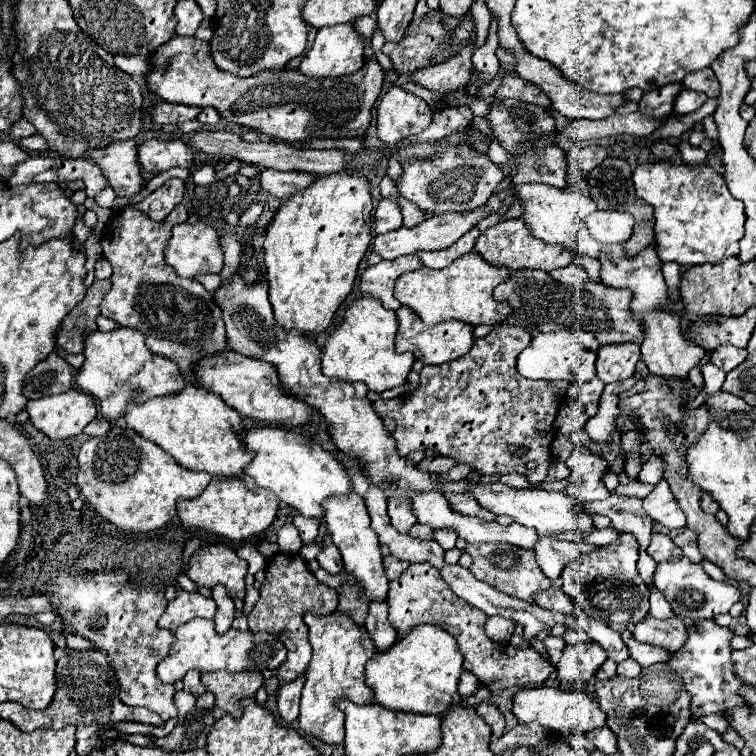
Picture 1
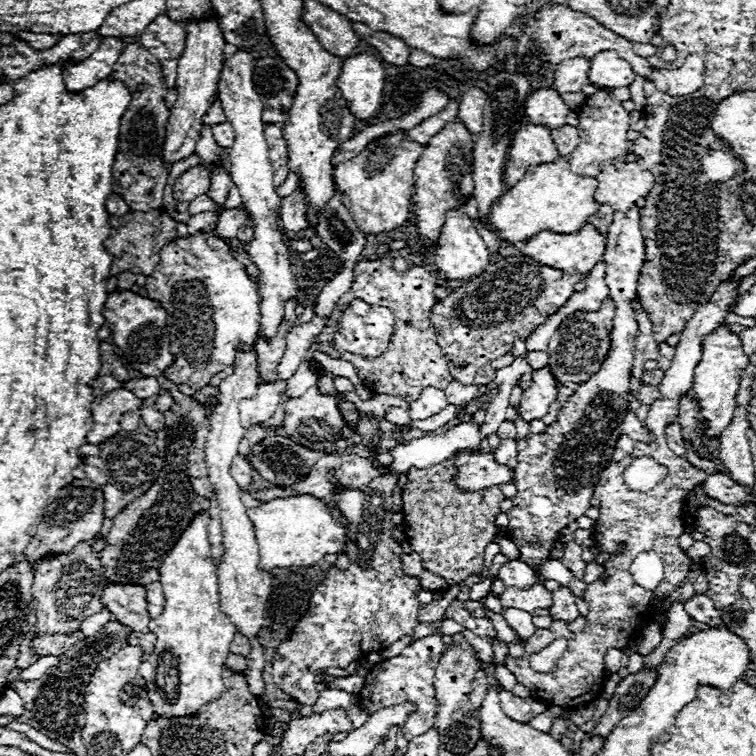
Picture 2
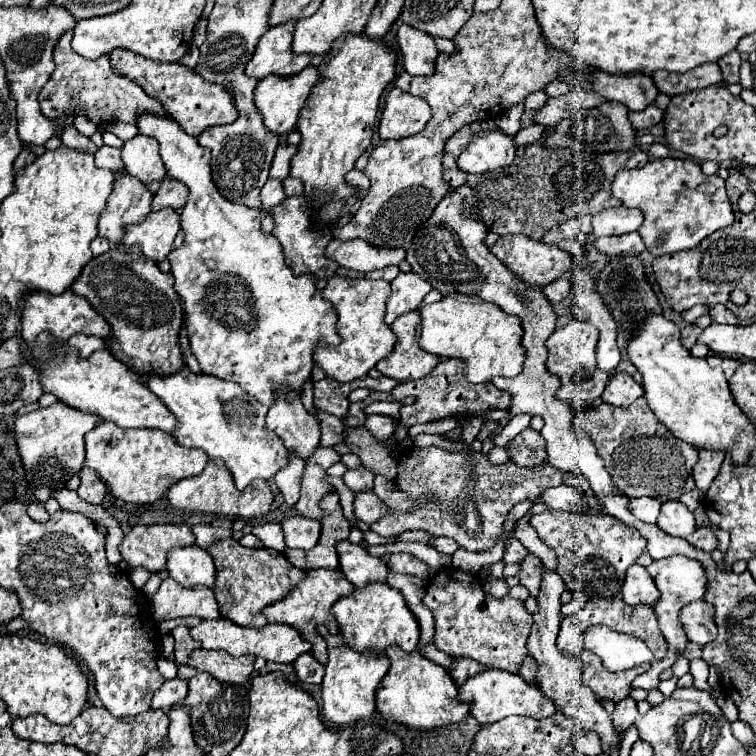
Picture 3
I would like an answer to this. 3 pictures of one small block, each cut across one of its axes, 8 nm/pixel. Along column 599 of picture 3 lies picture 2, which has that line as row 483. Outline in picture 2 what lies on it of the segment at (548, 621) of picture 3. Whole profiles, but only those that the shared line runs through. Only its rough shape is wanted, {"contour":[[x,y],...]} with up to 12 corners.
{"contour":[[708,474],[700,488],[722,504],[748,504],[728,474]]}

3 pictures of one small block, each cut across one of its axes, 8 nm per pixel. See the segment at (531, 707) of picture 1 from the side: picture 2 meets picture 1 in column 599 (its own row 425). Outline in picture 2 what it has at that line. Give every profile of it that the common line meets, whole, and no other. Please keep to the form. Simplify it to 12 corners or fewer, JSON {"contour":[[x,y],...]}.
{"contour":[[728,326],[704,338],[694,396],[706,438],[732,422],[748,366]]}

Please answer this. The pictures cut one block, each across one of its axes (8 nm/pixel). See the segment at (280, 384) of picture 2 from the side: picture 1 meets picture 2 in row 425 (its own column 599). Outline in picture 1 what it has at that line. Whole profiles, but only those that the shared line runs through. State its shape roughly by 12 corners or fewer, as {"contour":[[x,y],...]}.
{"contour":[[546,184],[516,188],[534,236],[598,258],[592,198]]}

